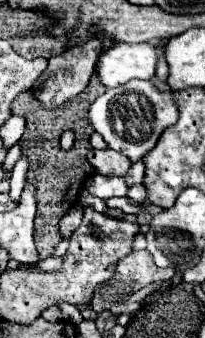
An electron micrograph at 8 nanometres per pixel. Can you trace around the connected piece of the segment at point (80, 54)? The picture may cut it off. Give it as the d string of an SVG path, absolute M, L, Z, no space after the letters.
M92 40L92 42L82 44L82 46L72 46L72 48L64 50L62 54L50 58L50 60L48 60L48 68L42 72L42 76L36 80L36 84L34 84L32 90L30 90L32 96L34 96L44 108L50 108L50 110L62 106L62 104L68 102L68 100L72 100L74 96L78 96L78 94L86 88L90 76L94 74L96 60L98 60L100 52L102 52L102 42L100 42L100 40Z

